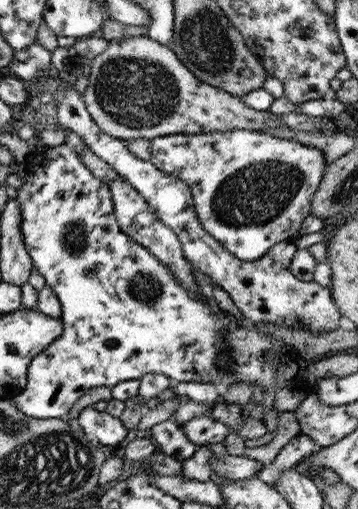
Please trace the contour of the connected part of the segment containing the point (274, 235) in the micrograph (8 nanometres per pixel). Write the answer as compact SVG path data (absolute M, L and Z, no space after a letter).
M249 130L161 135L149 141L148 150L149 162L155 168L186 184L195 216L203 230L242 262L254 262L278 242L298 236L299 227L310 214L311 198L327 166L322 151L315 147Z

